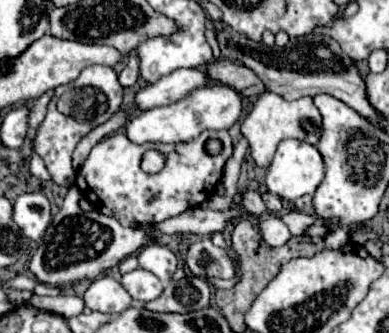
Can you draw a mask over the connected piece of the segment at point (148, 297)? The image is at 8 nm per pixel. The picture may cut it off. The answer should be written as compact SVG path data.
M135 269L135 271L125 273L121 277L121 285L129 291L129 295L135 301L143 301L143 303L153 301L165 289L165 283L157 279L151 271L145 271L145 269Z

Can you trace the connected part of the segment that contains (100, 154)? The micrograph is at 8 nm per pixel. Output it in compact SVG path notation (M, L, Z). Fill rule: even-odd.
M203 131L197 139L179 143L179 145L165 145L165 143L145 143L135 145L127 139L125 133L113 133L111 137L101 139L81 165L77 173L77 189L81 195L103 215L115 217L125 227L139 227L147 223L159 223L169 217L181 215L193 207L203 205L211 195L215 195L221 179L223 167L233 153L233 141L229 131ZM217 137L223 143L223 151L217 157L205 153L203 145L207 139ZM147 149L159 149L165 153L165 167L155 175L147 175L141 171L141 155ZM149 199L153 199L149 203Z

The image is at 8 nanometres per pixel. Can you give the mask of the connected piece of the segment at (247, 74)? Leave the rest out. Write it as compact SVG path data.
M227 59L211 61L207 65L207 73L211 75L213 81L225 83L225 85L237 89L243 97L261 95L267 91L267 85L263 85L263 81L259 81L259 77L255 77L253 69L247 69L245 65L237 65Z

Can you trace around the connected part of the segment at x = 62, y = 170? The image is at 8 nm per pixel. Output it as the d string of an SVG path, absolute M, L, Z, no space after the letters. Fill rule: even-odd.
M91 65L83 69L83 73L75 81L55 89L55 97L47 107L47 117L37 129L35 153L45 161L45 167L57 185L67 185L65 183L67 177L75 175L71 155L77 143L89 131L109 121L119 111L121 103L123 103L123 87L119 83L119 77L113 67L105 65Z

